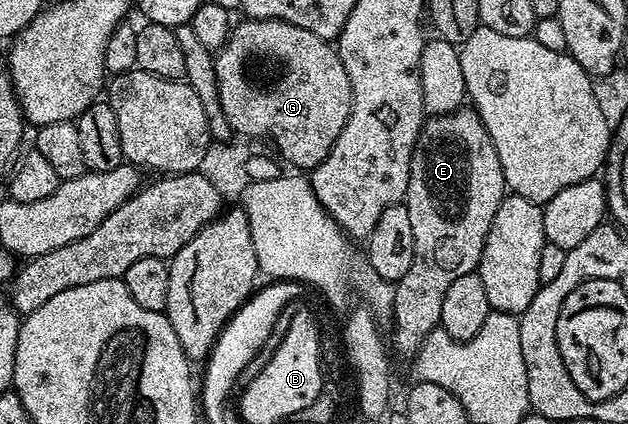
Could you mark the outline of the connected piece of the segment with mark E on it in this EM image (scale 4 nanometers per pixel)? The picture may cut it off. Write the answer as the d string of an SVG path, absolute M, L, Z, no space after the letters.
M462 107L456 109L453 113L444 113L438 117L430 116L425 124L421 126L421 133L417 137L417 142L413 148L411 155L411 175L407 183L407 191L403 204L407 207L407 211L411 215L411 235L413 236L413 258L411 259L411 267L407 270L407 275L403 275L403 279L395 282L393 289L393 304L391 312L393 312L393 321L397 326L393 329L393 341L397 344L397 349L401 353L416 354L417 350L427 339L427 335L432 329L438 328L443 315L443 295L447 295L447 287L451 287L451 283L455 283L455 279L459 279L459 275L467 275L476 270L477 264L481 262L483 255L483 247L487 239L487 231L491 231L491 219L495 219L495 211L499 211L499 203L507 195L507 186L503 179L503 167L499 167L499 155L495 151L495 143L491 143L491 135L487 135L487 127L483 123L483 119L477 110L472 107Z

